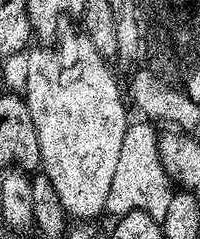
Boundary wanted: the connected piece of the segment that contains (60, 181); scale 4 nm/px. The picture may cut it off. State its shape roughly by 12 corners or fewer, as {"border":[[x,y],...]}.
{"border":[[83,34],[27,53],[40,168],[69,217],[106,209],[130,123]]}

